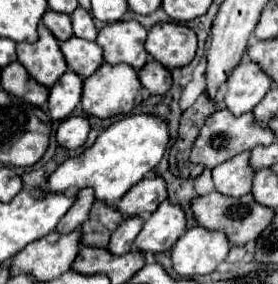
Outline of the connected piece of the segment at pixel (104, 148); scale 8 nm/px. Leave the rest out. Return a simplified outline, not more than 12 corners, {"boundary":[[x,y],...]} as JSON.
{"boundary":[[132,114],[48,178],[118,202],[170,142],[168,120]]}

